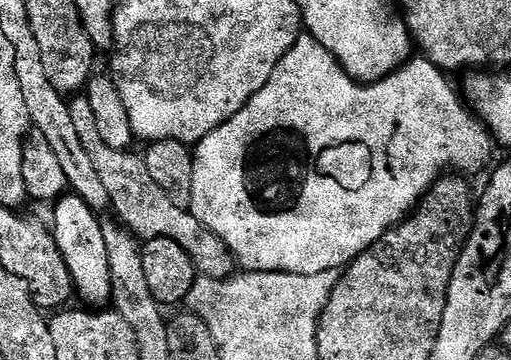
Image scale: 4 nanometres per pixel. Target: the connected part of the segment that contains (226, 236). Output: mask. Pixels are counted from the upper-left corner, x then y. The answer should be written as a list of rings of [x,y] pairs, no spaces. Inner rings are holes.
[[[300,34],[289,53],[281,57],[277,69],[273,69],[273,77],[269,77],[264,87],[253,93],[251,100],[237,114],[229,117],[225,125],[213,129],[209,137],[194,144],[193,193],[189,208],[191,214],[227,246],[243,271],[280,271],[294,275],[312,275],[346,268],[347,264],[352,263],[362,251],[369,249],[387,230],[412,214],[418,208],[419,200],[444,173],[479,171],[490,161],[491,147],[493,148],[491,132],[472,114],[460,92],[456,88],[455,92],[447,79],[450,78],[428,59],[415,57],[381,81],[357,83],[345,74],[338,61],[312,35]]]

